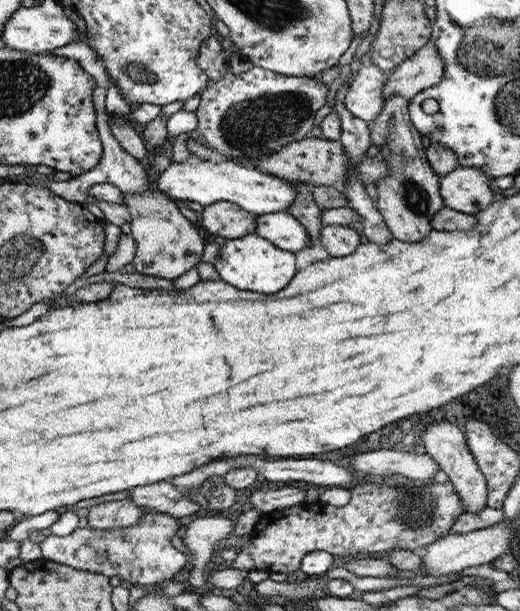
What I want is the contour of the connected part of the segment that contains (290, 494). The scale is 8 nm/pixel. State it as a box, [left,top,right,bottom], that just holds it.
[247,486,309,513]

